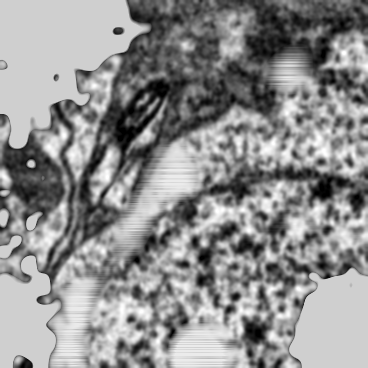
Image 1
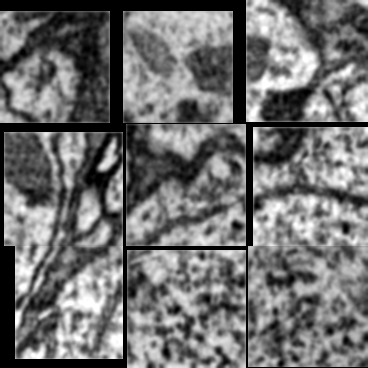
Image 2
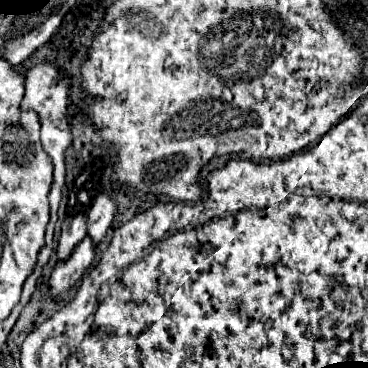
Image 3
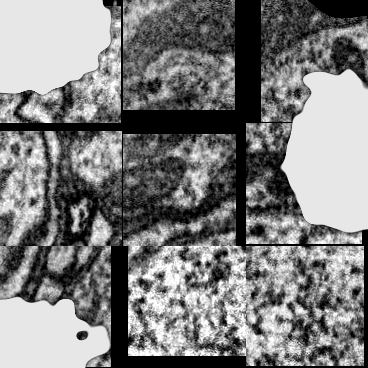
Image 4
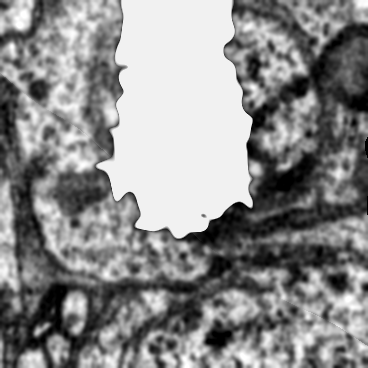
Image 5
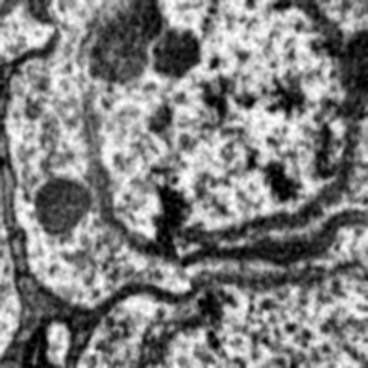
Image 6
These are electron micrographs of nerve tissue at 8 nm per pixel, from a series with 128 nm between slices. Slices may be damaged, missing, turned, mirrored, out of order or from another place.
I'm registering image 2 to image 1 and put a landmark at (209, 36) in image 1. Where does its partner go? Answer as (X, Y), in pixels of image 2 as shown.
(179, 67)

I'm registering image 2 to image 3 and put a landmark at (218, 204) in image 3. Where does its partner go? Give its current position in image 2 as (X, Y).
(219, 202)

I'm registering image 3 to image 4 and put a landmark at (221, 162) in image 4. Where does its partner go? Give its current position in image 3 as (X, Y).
(222, 160)

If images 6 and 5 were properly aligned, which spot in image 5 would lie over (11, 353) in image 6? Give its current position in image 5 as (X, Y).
(17, 348)

